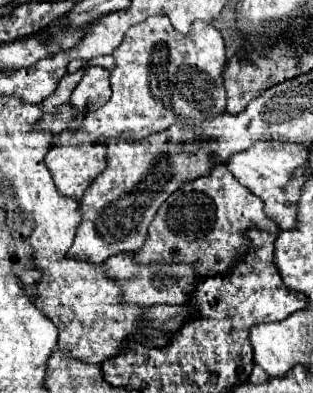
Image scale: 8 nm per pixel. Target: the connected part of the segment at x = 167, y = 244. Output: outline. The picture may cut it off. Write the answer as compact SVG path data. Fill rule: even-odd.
M215 165L211 175L187 183L167 199L149 227L149 237L139 253L139 263L173 261L195 263L195 271L207 279L227 273L247 249L247 229L257 227L279 233L279 227L265 217L263 201L243 187L225 165Z

